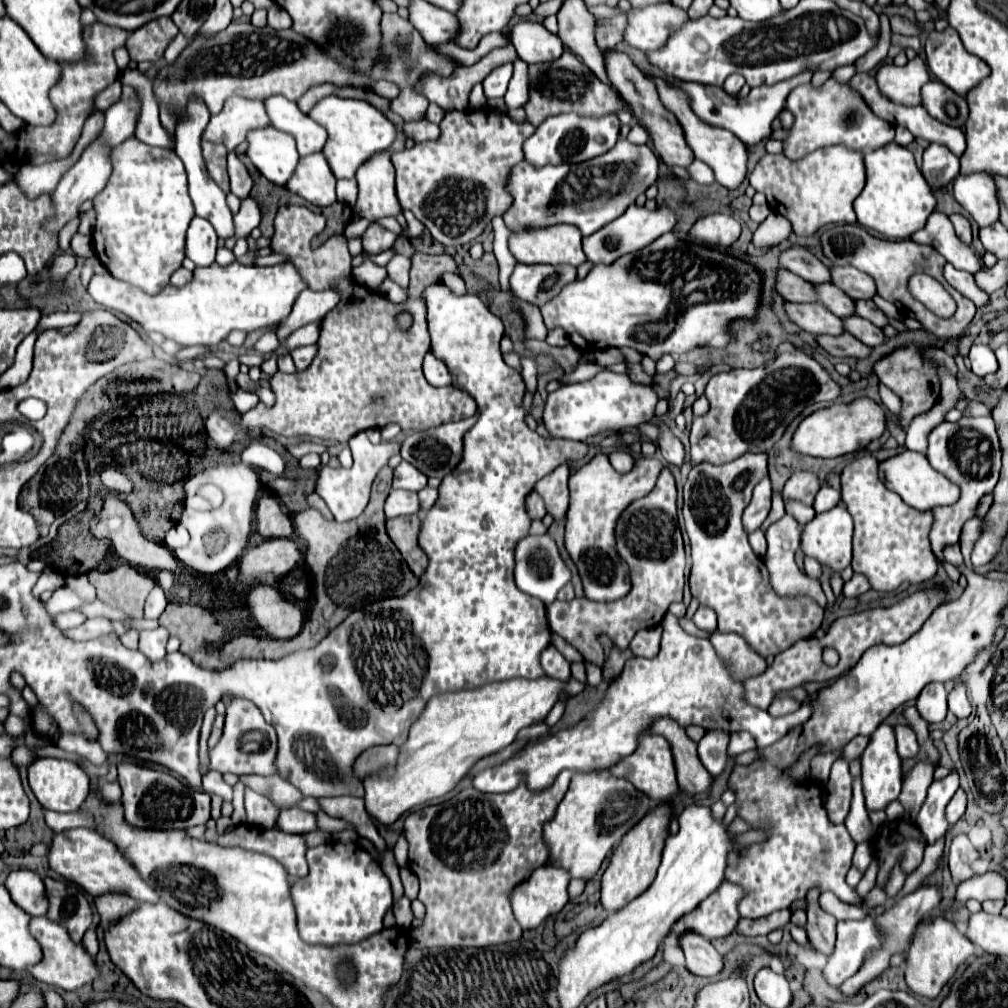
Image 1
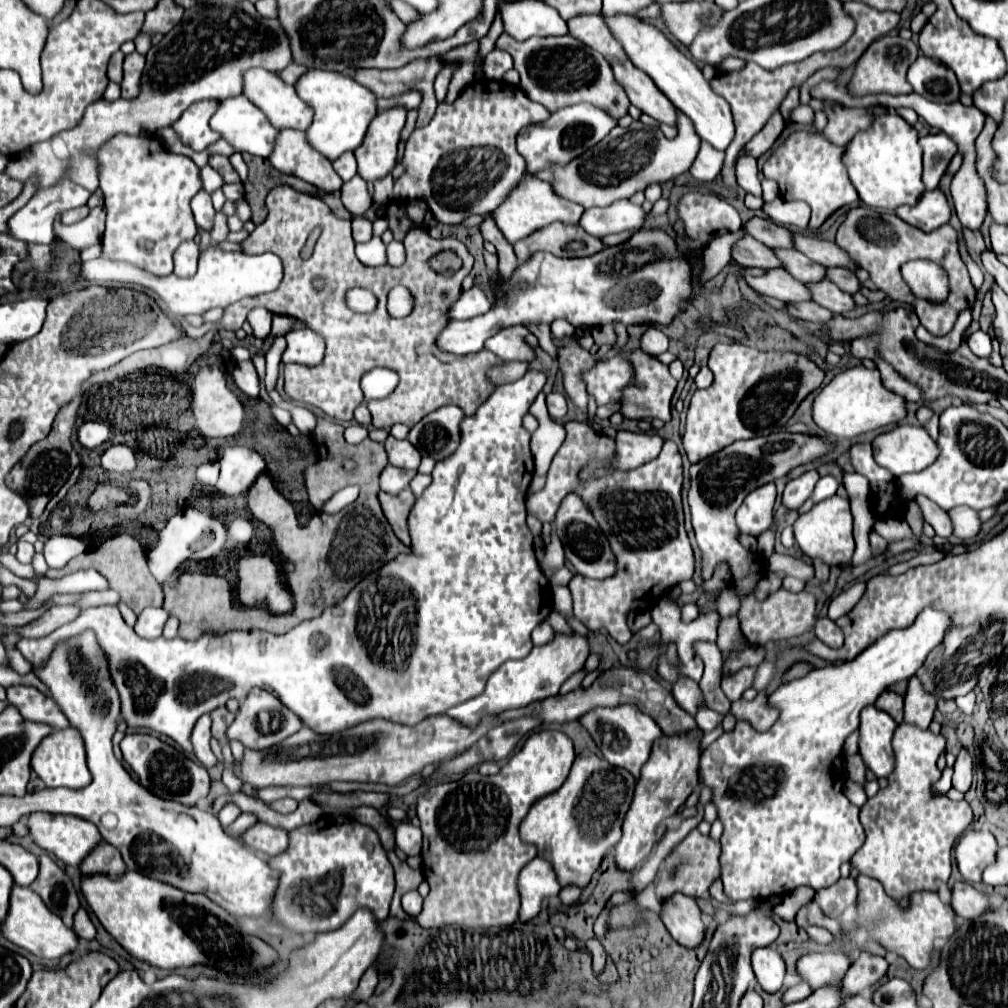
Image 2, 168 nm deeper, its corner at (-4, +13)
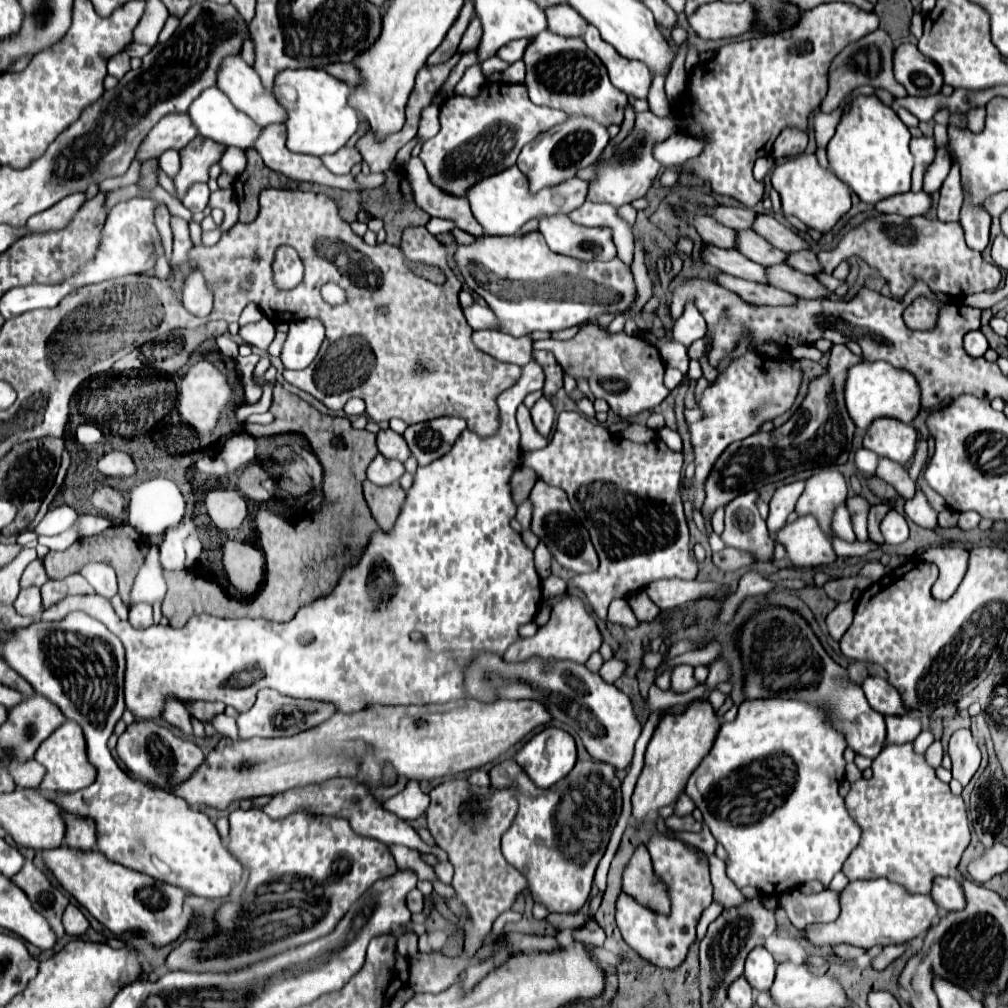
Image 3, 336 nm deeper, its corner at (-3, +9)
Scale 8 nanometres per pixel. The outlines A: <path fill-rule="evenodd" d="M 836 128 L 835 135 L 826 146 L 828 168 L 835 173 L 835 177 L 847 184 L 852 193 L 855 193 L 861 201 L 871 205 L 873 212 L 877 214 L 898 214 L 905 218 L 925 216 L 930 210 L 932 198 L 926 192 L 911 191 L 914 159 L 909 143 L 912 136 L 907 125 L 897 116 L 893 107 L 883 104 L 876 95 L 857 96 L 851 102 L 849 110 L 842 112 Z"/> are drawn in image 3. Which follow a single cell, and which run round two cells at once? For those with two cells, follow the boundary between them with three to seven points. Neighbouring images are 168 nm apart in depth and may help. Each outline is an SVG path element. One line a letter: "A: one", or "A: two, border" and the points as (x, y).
A: two, border (910, 191), (894, 193), (879, 199), (872, 206)

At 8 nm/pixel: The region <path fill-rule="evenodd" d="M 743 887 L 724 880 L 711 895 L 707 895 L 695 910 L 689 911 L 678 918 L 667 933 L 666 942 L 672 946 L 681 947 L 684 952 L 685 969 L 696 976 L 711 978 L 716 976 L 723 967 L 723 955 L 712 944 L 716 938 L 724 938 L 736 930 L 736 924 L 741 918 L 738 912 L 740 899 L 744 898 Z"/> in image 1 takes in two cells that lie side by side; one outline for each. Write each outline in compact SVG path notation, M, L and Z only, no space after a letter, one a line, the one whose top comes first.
M724 880L711 895L707 895L695 910L678 918L667 933L666 942L679 946L680 935L688 931L712 940L724 938L736 930L741 918L738 912L740 899L744 898L743 887Z
M688 931L679 937L679 947L684 952L685 969L696 976L711 978L723 967L723 955L712 942L695 932Z

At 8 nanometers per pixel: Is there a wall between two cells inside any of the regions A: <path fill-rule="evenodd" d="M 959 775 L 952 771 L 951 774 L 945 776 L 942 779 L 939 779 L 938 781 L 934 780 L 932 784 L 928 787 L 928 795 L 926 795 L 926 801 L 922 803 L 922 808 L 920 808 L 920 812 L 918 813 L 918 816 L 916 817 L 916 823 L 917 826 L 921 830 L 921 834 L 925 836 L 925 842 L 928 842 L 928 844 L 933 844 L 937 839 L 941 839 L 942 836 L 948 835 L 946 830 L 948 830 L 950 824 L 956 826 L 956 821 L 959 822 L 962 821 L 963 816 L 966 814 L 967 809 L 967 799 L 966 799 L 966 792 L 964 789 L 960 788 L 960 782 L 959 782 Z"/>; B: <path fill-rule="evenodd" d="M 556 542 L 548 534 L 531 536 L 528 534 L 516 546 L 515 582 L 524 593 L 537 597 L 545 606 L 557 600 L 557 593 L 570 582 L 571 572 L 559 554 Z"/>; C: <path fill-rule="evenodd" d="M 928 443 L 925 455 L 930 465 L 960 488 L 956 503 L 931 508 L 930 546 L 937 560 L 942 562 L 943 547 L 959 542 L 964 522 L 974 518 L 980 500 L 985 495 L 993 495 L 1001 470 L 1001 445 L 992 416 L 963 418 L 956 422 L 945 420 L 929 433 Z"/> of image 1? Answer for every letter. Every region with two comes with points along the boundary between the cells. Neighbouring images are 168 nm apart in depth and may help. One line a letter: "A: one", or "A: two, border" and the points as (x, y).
A: two, border (959, 787), (945, 807), (946, 819), (949, 824)
B: one
C: one

